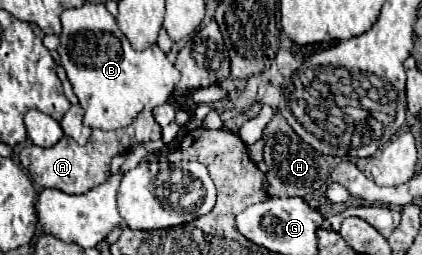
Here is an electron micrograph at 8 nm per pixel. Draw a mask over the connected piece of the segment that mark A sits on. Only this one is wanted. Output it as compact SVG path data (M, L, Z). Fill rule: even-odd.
M148 110L148 112L140 112L140 116L128 128L120 128L120 130L112 130L112 132L94 130L90 140L84 146L76 144L68 136L64 136L58 144L54 144L50 148L40 148L40 146L30 144L20 152L20 162L24 168L30 170L32 180L38 186L56 188L66 194L84 194L92 186L102 184L110 176L110 160L116 154L126 154L138 144L144 144L150 140L160 140L160 138L162 138L162 128L154 120L154 114Z

